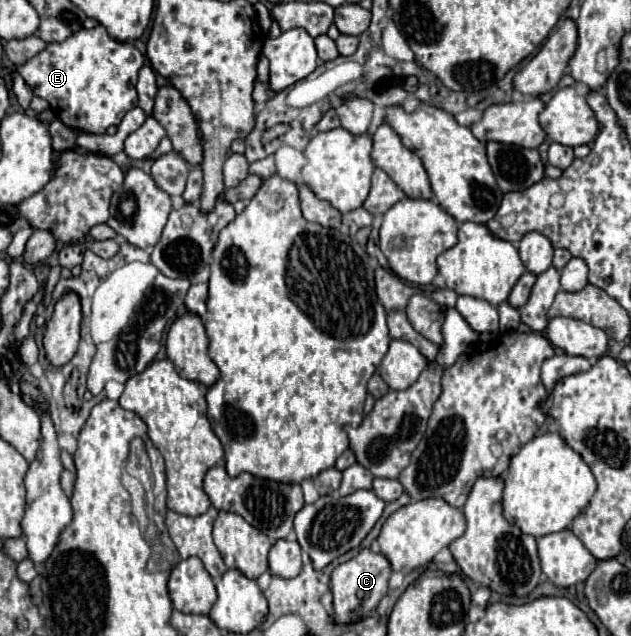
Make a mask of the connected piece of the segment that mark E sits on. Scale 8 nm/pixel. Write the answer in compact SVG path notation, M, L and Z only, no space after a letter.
M96 26L92 30L82 28L74 36L66 38L64 42L54 42L48 44L46 50L36 54L32 60L28 60L20 68L20 76L30 84L36 96L48 100L56 116L70 128L76 128L80 132L90 132L90 134L104 134L108 126L120 124L124 114L136 106L138 94L136 94L136 78L138 70L142 68L142 54L140 50L130 44L130 42L120 42L114 40L104 26Z

